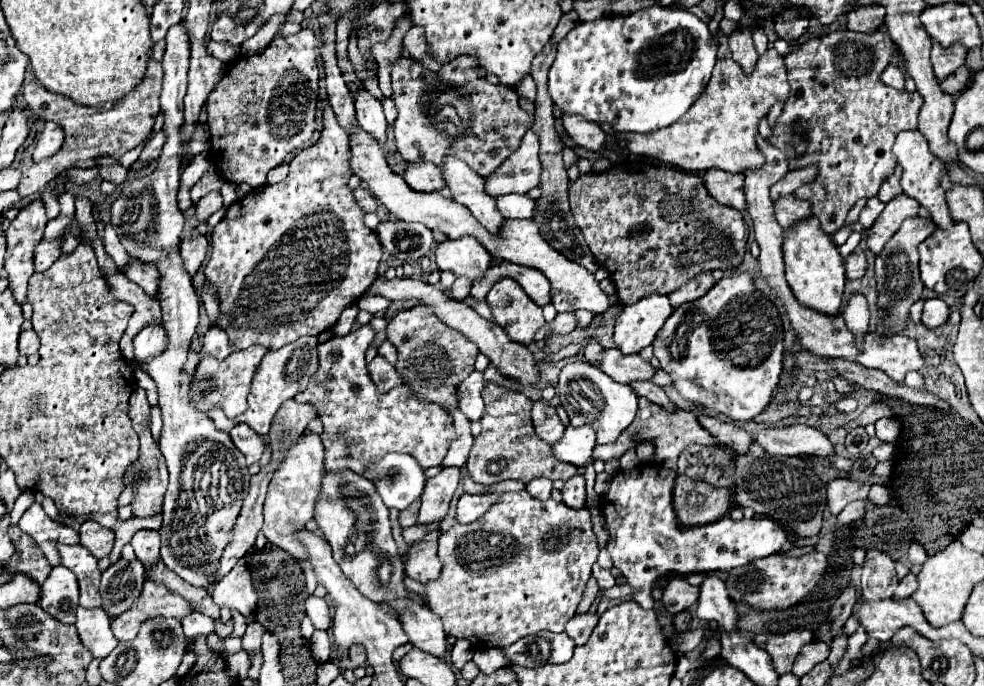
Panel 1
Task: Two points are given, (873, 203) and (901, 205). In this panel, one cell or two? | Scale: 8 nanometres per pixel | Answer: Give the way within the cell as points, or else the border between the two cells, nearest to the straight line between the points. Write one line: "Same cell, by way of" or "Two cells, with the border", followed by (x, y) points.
Two cells, with the border (866, 230), (870, 229), (874, 225), (874, 222), (878, 219), (878, 216), (880, 216), (880, 214), (884, 211), (885, 203)

